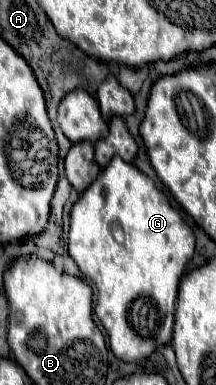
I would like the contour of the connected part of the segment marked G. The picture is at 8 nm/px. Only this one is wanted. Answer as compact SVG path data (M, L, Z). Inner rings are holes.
M113 157L93 185L77 199L69 217L69 255L79 265L81 275L97 289L95 313L109 335L115 357L125 363L149 357L153 351L169 343L173 335L173 311L179 279L195 251L193 231L155 183L135 165L125 163L119 157Z

